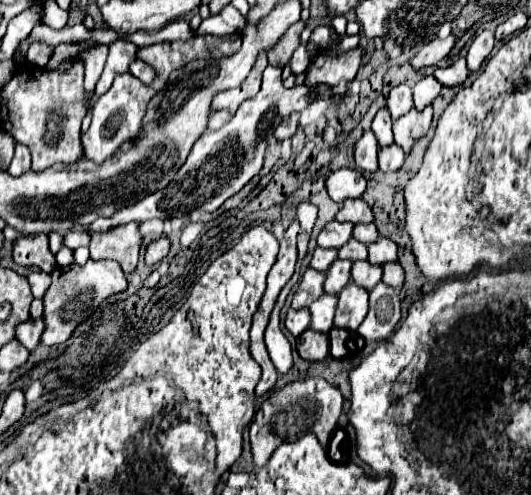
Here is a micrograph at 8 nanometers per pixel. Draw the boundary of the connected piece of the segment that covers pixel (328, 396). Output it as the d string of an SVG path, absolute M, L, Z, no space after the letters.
M310 377L302 381L294 381L284 385L278 391L272 391L268 399L260 405L256 411L252 423L250 423L250 449L252 449L252 461L254 467L264 467L268 461L268 455L286 441L296 441L304 437L308 431L312 431L322 447L328 447L328 435L338 427L338 417L342 413L344 397L336 387L326 383L322 377Z

